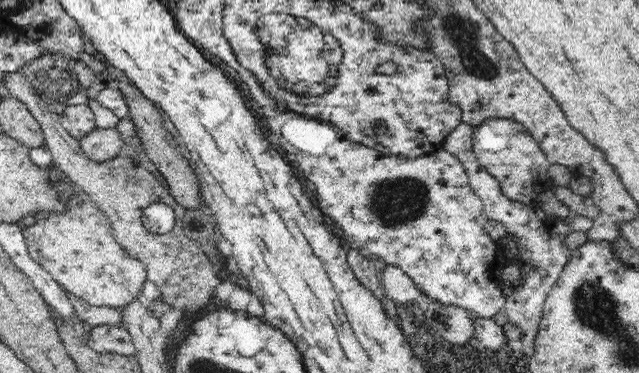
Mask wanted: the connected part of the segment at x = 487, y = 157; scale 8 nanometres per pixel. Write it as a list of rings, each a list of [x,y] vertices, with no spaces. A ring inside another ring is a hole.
[[[488,118],[484,122],[480,122],[478,126],[473,127],[472,144],[472,150],[478,162],[496,178],[497,182],[500,183],[501,192],[510,200],[531,204],[534,200],[537,200],[540,192],[548,189],[545,185],[545,180],[551,164],[548,162],[546,155],[540,150],[540,145],[523,124],[510,119]]]

